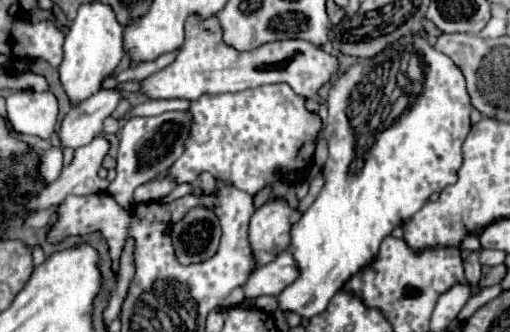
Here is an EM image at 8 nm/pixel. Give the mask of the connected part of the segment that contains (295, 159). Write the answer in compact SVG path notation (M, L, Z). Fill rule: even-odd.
M286 83L278 85L260 85L256 89L244 89L238 93L220 93L208 95L204 93L196 101L190 103L192 113L192 129L184 141L184 153L170 165L166 177L180 183L196 183L198 175L208 171L214 179L222 179L250 195L256 195L266 185L274 181L286 181L296 185L304 179L306 169L312 163L314 149L318 145L318 135L322 131L322 119L306 109L306 99L298 97Z

